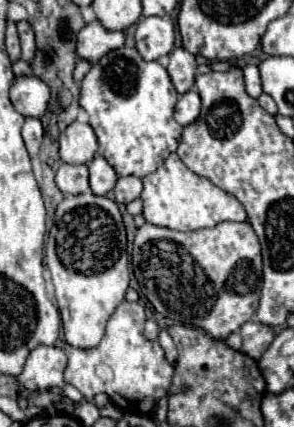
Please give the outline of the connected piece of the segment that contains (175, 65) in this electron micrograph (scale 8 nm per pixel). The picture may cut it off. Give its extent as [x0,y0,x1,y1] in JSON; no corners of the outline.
[167,47,197,95]

